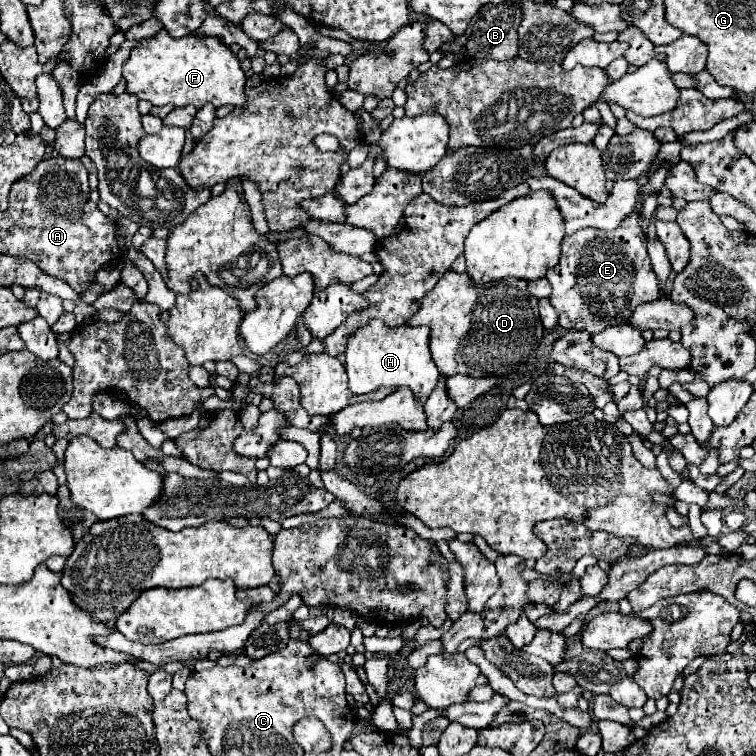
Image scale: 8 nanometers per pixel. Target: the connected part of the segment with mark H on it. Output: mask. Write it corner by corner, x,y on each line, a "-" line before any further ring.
378,318
370,320
368,326
360,328
354,336
350,336
346,348
346,374
350,392
368,394
380,386
394,386
394,388
408,386
414,392
416,400
424,404
440,378
440,372
428,350
428,340
430,340
428,326
388,328

